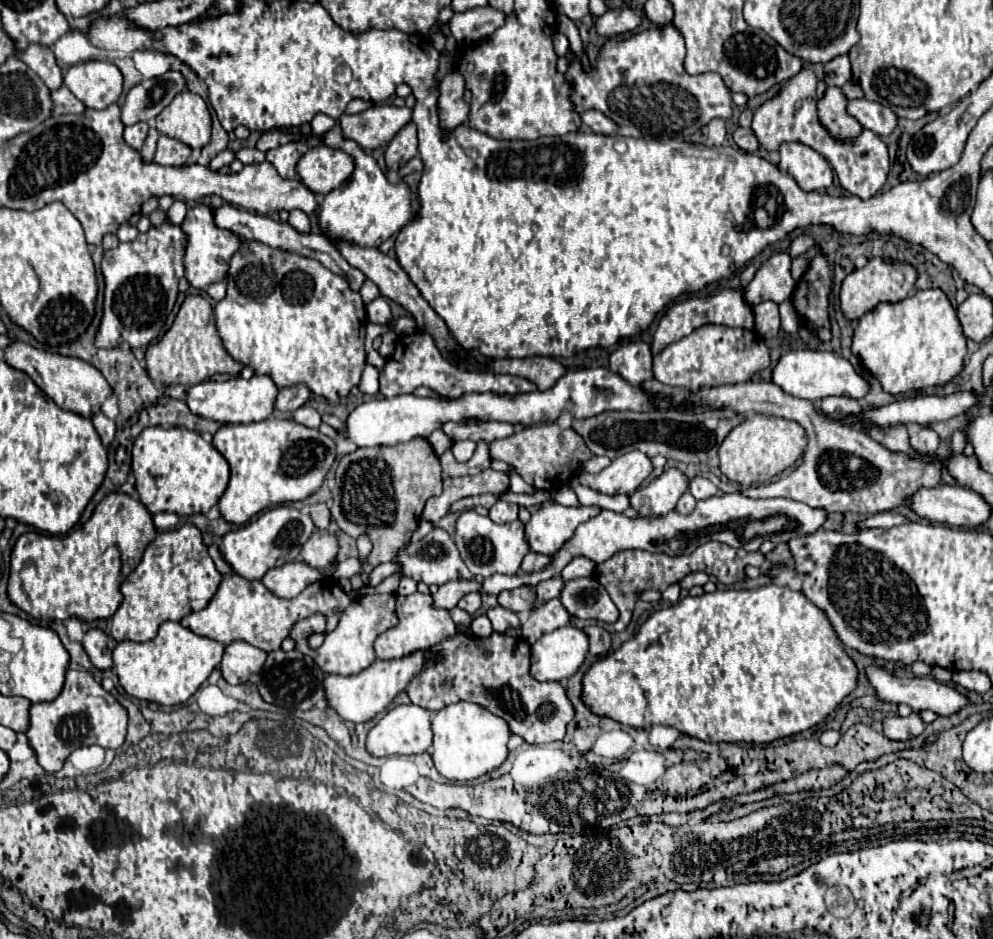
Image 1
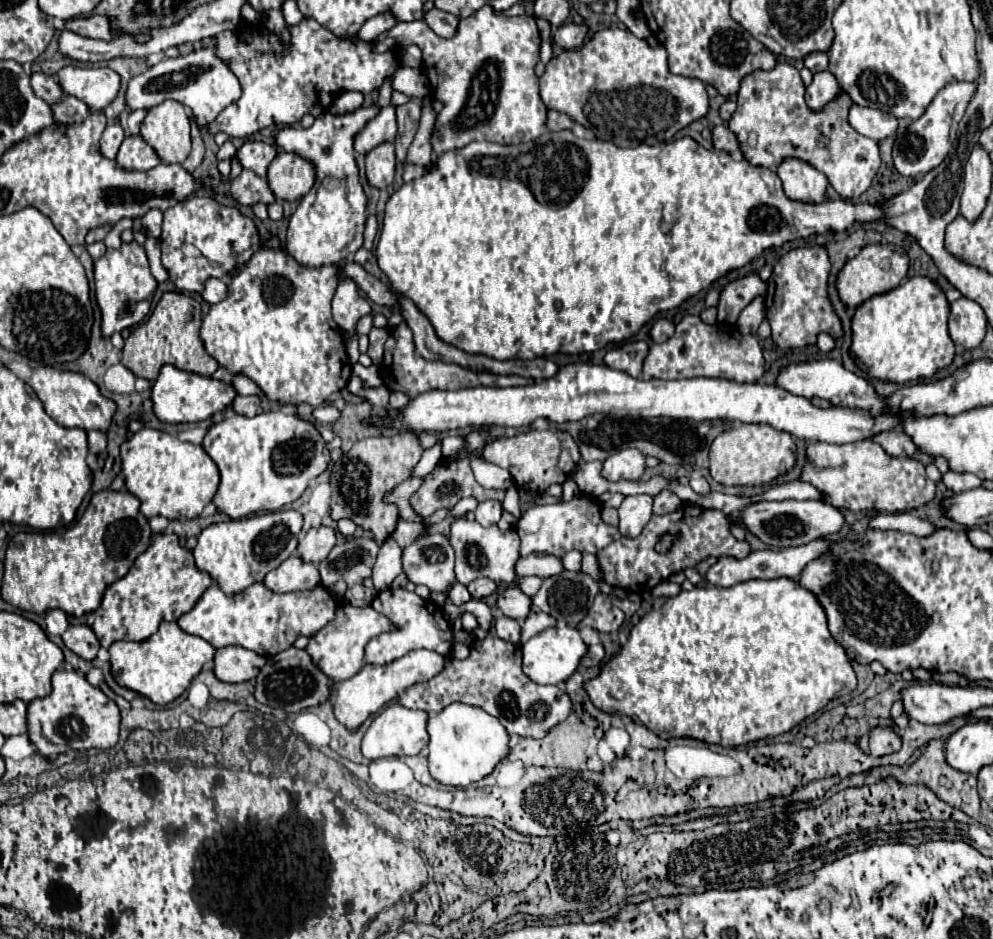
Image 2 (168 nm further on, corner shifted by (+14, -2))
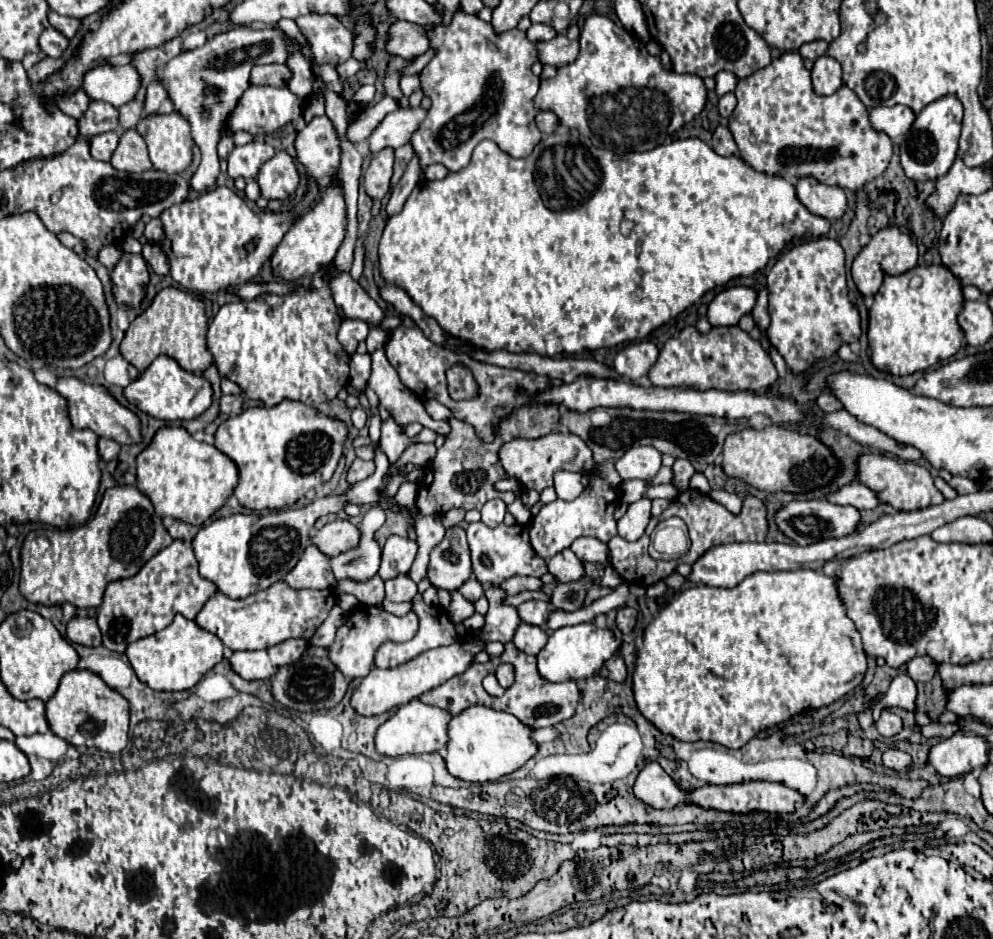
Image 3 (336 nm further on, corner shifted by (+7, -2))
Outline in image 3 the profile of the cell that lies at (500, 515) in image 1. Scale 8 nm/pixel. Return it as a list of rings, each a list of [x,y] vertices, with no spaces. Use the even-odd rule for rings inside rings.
[[[500,498],[488,500],[488,502],[482,506],[480,514],[482,514],[482,522],[484,522],[486,526],[496,528],[496,526],[498,526],[498,524],[502,524],[502,520],[504,520],[504,514],[506,514],[506,504],[504,504]]]

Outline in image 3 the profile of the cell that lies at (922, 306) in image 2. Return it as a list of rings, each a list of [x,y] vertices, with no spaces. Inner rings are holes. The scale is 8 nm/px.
[[[944,264],[914,266],[898,276],[886,274],[870,308],[868,340],[872,364],[882,372],[906,376],[952,358],[964,340],[964,332],[958,326],[962,306],[962,284]]]

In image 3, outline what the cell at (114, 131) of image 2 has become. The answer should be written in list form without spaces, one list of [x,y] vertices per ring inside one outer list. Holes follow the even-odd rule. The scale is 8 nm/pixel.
[[[104,132],[104,134],[90,138],[90,154],[96,160],[108,162],[112,152],[116,150],[116,146],[118,146],[118,134],[116,132]]]

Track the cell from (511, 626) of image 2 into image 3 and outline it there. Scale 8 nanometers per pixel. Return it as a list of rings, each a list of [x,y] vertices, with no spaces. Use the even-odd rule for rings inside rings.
[[[520,624],[516,634],[514,634],[514,644],[518,650],[526,652],[526,654],[538,654],[544,646],[546,646],[548,634],[540,628],[540,626],[532,626],[532,624]]]

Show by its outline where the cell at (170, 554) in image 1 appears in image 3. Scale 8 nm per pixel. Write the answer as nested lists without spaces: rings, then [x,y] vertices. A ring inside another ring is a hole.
[[[182,540],[152,556],[136,576],[114,580],[106,586],[100,612],[96,616],[102,630],[102,646],[112,652],[124,652],[128,644],[166,628],[176,614],[194,620],[202,606],[216,594],[216,584],[198,574],[194,550]]]

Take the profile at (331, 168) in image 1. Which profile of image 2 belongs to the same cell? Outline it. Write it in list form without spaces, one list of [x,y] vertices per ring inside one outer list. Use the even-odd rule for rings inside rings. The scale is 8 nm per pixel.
[[[279,152],[267,172],[269,188],[279,200],[303,198],[313,188],[315,178],[315,166],[293,152]]]

